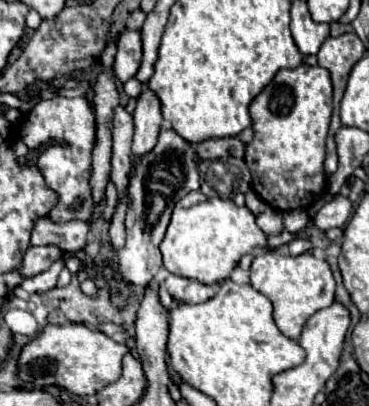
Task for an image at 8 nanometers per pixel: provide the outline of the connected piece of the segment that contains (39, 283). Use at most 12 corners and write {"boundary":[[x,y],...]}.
{"boundary":[[63,258],[37,276],[23,278],[27,292],[45,292],[55,286]]}

